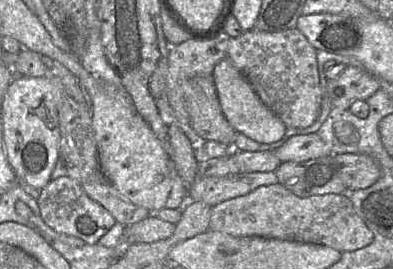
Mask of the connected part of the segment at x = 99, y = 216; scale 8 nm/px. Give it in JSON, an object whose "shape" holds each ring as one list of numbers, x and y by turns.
{"shape":[[68,176,48,182,37,198,43,221,57,232,78,237,88,244,97,244,116,222,115,218,98,202,92,200,80,184]]}

